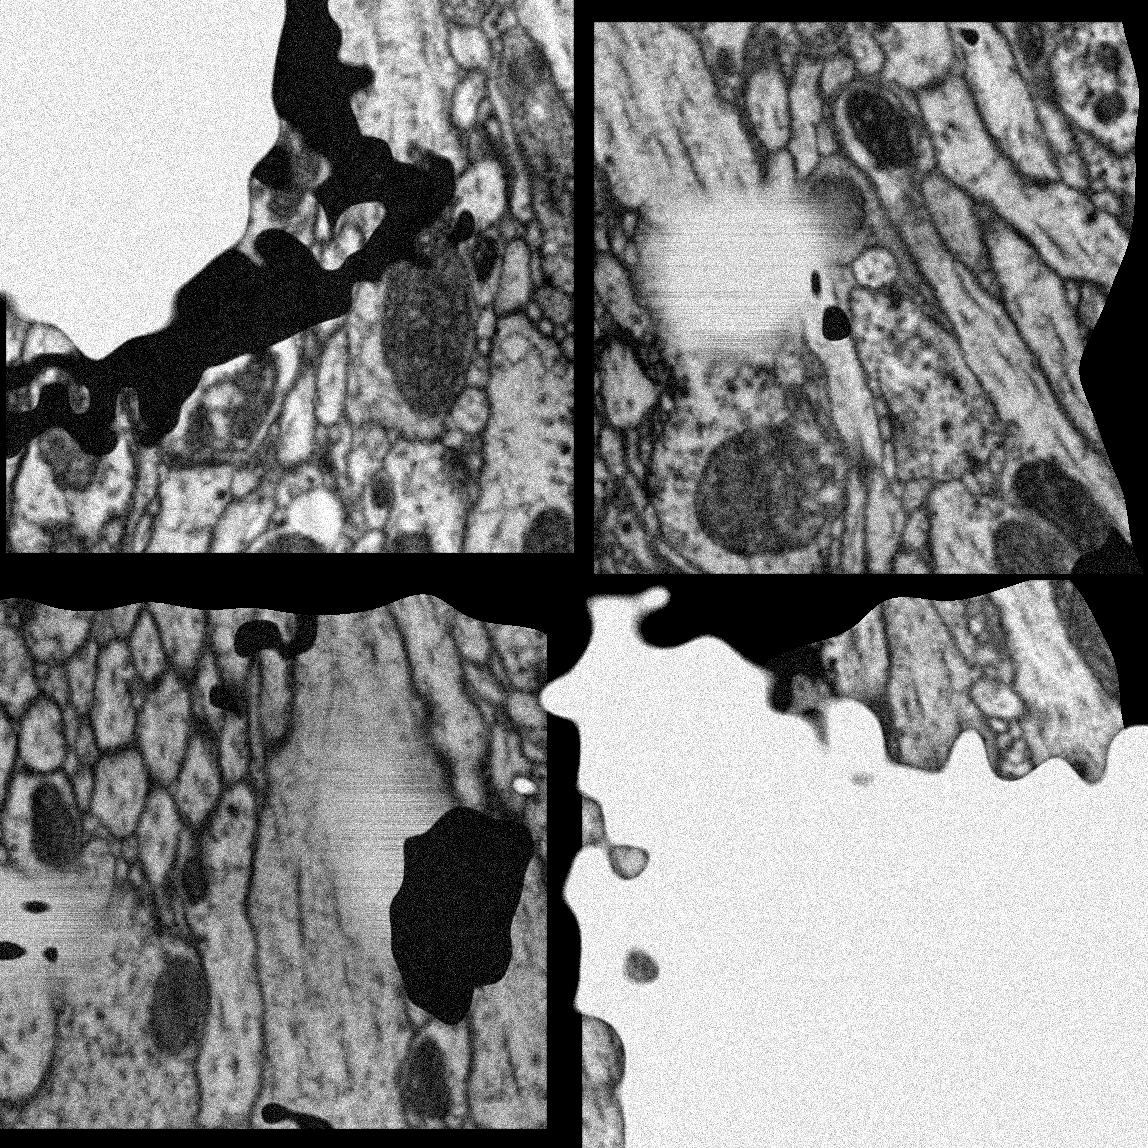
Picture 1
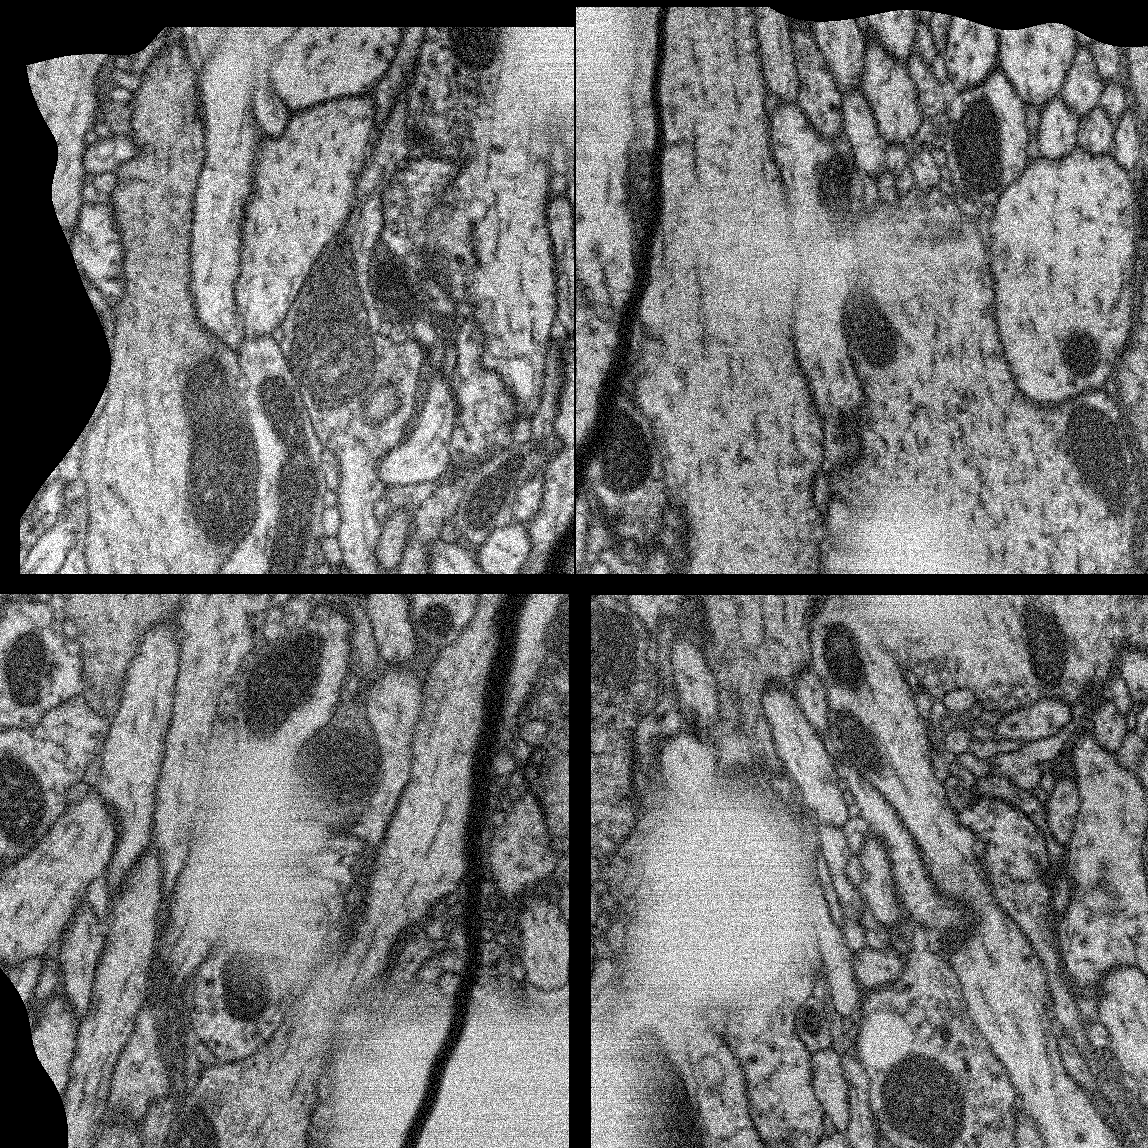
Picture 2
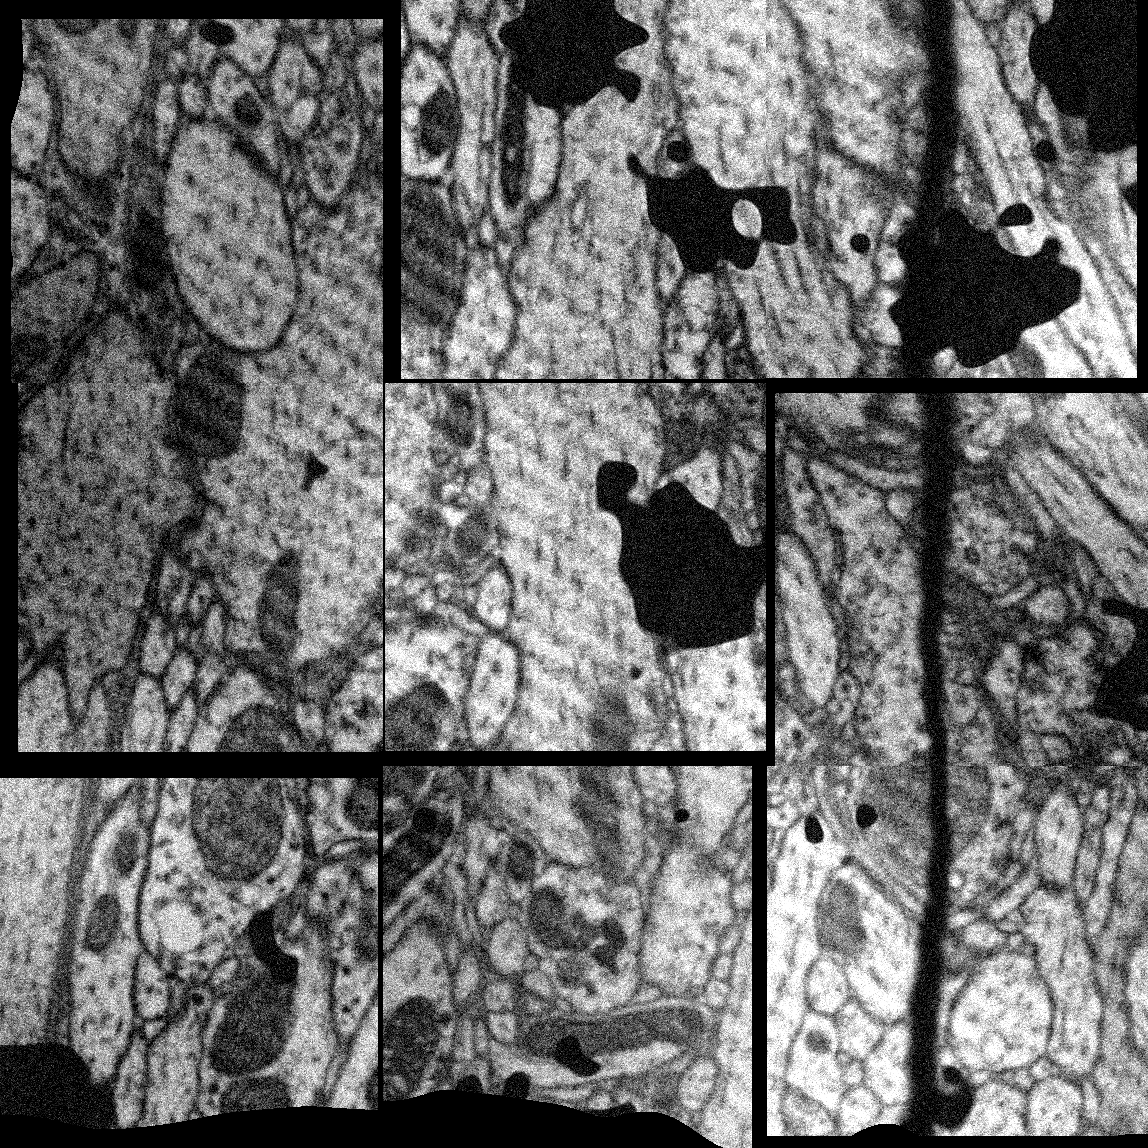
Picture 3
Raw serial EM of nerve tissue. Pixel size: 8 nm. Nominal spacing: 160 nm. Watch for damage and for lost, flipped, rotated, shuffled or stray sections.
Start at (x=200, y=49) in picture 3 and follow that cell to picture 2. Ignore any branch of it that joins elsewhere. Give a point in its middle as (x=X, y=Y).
(x=1083, y=86)

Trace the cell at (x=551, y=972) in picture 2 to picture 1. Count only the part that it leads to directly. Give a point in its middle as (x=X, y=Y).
(x=629, y=395)

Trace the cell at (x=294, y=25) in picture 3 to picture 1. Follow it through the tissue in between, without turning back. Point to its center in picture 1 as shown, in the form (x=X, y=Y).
(x=42, y=744)

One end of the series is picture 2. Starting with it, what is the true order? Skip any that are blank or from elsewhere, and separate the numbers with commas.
2, 1, 3

